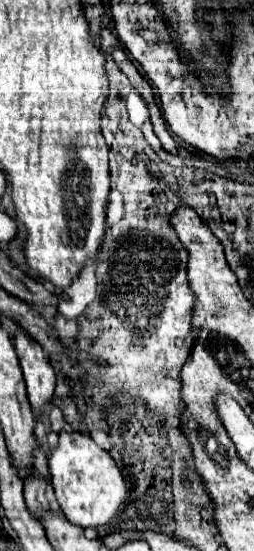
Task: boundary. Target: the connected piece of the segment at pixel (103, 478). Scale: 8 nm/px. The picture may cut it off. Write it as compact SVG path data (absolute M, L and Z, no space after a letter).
M79 431L59 433L59 443L49 453L49 473L61 511L73 525L105 525L115 517L119 505L127 499L127 487L115 459L105 449L101 449L89 435L83 435Z

